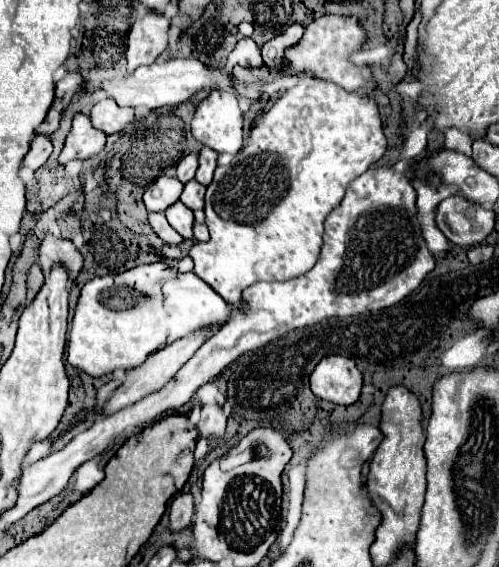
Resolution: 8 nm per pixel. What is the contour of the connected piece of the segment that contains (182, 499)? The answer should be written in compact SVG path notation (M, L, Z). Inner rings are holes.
M180 492L170 504L170 528L174 532L188 528L192 524L192 516L194 516L194 498L190 492Z

